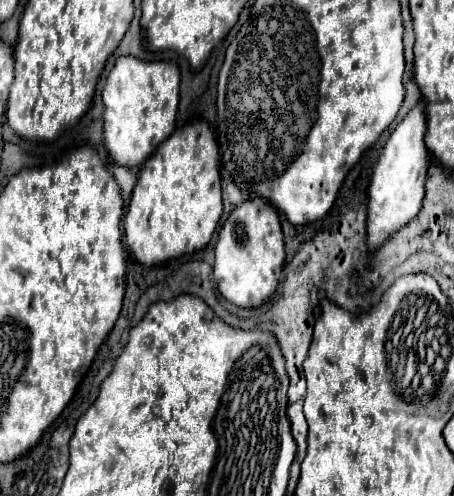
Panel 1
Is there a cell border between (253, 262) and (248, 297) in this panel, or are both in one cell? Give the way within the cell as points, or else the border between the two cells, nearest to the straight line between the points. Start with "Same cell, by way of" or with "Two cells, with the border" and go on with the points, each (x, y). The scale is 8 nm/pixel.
Same cell, by way of (248, 281)

